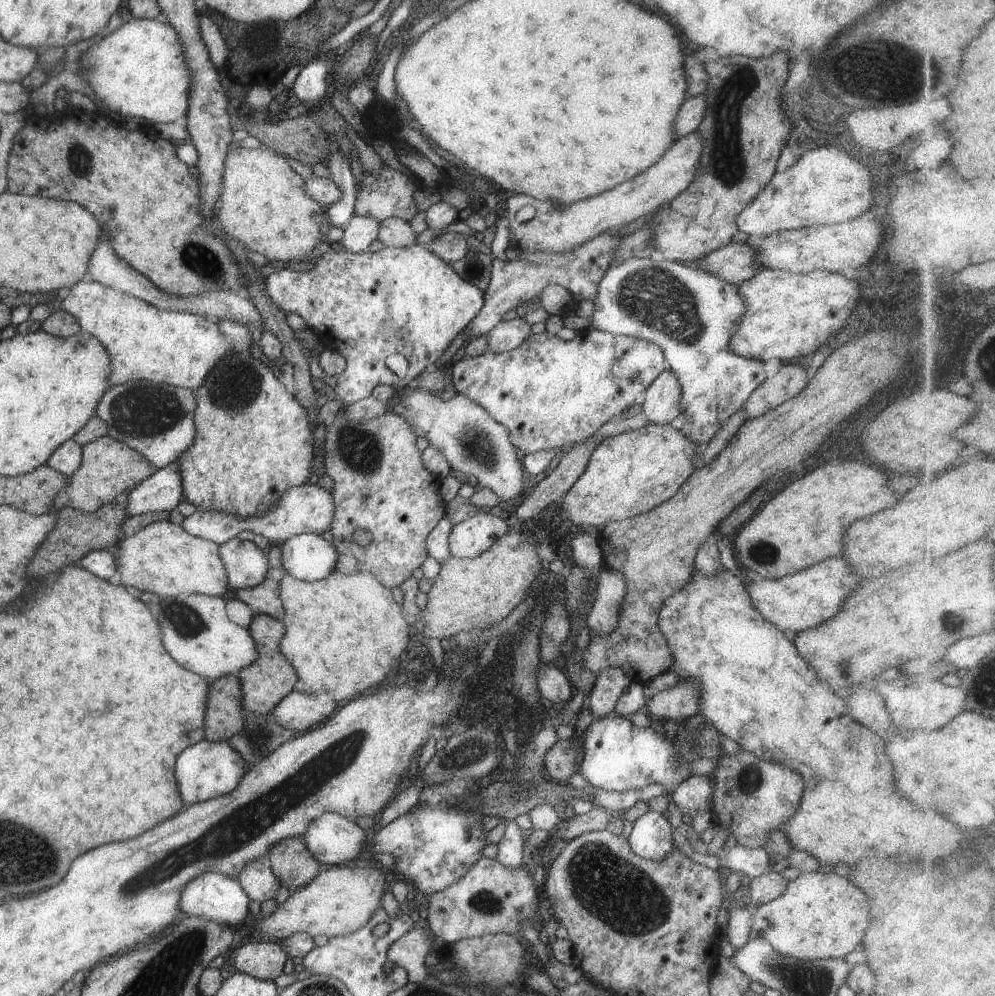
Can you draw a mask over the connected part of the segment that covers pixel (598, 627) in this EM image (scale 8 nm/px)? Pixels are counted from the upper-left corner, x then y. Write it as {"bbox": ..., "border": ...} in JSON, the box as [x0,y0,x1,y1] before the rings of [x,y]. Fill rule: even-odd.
{"bbox":[586,569,625,635],"border":[[[613,569],[598,570],[594,599],[586,614],[589,630],[606,635],[614,629],[625,596],[625,581],[624,576]]]}

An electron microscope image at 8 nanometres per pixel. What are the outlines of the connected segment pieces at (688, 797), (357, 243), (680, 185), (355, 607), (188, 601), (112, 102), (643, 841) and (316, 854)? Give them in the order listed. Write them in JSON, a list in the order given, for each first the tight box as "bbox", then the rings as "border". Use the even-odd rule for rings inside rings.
[{"bbox":[671,775,712,820],"border":[[[691,775],[673,788],[671,800],[677,806],[681,816],[682,813],[688,813],[692,820],[697,813],[702,813],[703,811],[709,812],[709,805],[712,802],[712,790],[709,779],[705,775]]]},{"bbox":[339,215,380,253],"border":[[[353,215],[345,224],[339,240],[342,250],[362,253],[376,239],[380,220],[367,215]]]},{"bbox":[505,130,701,252],"border":[[[693,130],[673,142],[659,157],[659,160],[648,169],[629,180],[620,182],[613,188],[573,204],[540,201],[533,197],[513,194],[505,201],[505,212],[507,212],[506,218],[510,231],[508,246],[519,252],[565,252],[578,244],[583,244],[591,237],[597,236],[597,233],[618,230],[638,216],[649,214],[649,212],[655,213],[660,205],[670,202],[673,196],[677,196],[679,192],[687,188],[695,174],[699,154],[701,154],[701,138]],[[527,204],[533,206],[535,210],[533,218],[529,218],[525,222],[515,221],[517,210]]]},{"bbox":[278,571,411,702],"border":[[[333,571],[321,580],[307,582],[293,578],[289,573],[285,572],[279,583],[278,595],[280,596],[286,616],[284,622],[284,629],[286,631],[279,643],[280,651],[287,659],[287,662],[295,669],[297,678],[304,683],[304,693],[306,695],[328,692],[336,702],[339,702],[339,700],[350,701],[352,698],[357,697],[357,694],[359,694],[361,690],[367,690],[367,688],[379,684],[379,682],[387,676],[387,672],[391,670],[391,666],[393,666],[393,662],[397,660],[397,656],[401,654],[401,652],[407,648],[407,644],[409,644],[411,629],[404,615],[401,614],[401,606],[393,600],[390,589],[386,589],[371,573],[355,572],[350,575],[342,575],[339,572]]]},{"bbox":[151,593,258,682],"border":[[[181,593],[174,597],[161,598],[155,606],[151,607],[151,611],[159,623],[163,646],[171,654],[171,658],[185,670],[204,677],[209,682],[223,675],[239,673],[258,657],[253,637],[245,627],[237,626],[227,618],[224,600],[221,597]]]},{"bbox":[71,16,192,124],"border":[[[126,16],[117,30],[109,32],[102,40],[89,46],[71,68],[88,83],[102,106],[101,110],[105,110],[107,114],[117,113],[125,120],[143,120],[151,124],[185,121],[192,76],[186,67],[182,44],[169,23]]]},{"bbox":[626,810,677,861],"border":[[[648,810],[633,821],[626,839],[637,856],[660,861],[677,850],[671,839],[671,828],[661,813]]]},{"bbox":[301,812,365,866],"border":[[[325,812],[308,824],[301,839],[318,863],[336,866],[361,852],[365,832],[355,821]]]}]

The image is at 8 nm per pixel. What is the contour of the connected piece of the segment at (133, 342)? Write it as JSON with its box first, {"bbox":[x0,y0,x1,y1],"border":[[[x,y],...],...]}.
{"bbox":[59,278,236,391],"border":[[[88,278],[77,281],[69,290],[61,294],[59,310],[69,313],[77,321],[81,332],[95,337],[103,345],[110,358],[108,378],[111,385],[143,378],[143,380],[194,391],[203,384],[208,372],[236,347],[221,332],[218,332],[216,322],[209,318],[188,312],[157,308],[148,302]]]}

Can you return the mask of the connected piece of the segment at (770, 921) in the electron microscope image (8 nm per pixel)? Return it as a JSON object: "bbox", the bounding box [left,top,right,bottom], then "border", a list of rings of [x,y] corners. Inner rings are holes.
{"bbox":[752,873,870,960],"border":[[[801,873],[774,899],[752,908],[752,929],[779,954],[799,960],[841,959],[859,948],[870,923],[865,894],[835,873]]]}

